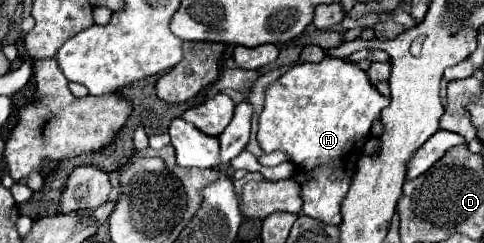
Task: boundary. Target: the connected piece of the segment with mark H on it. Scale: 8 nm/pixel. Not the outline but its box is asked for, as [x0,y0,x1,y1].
[256,58,390,226]

